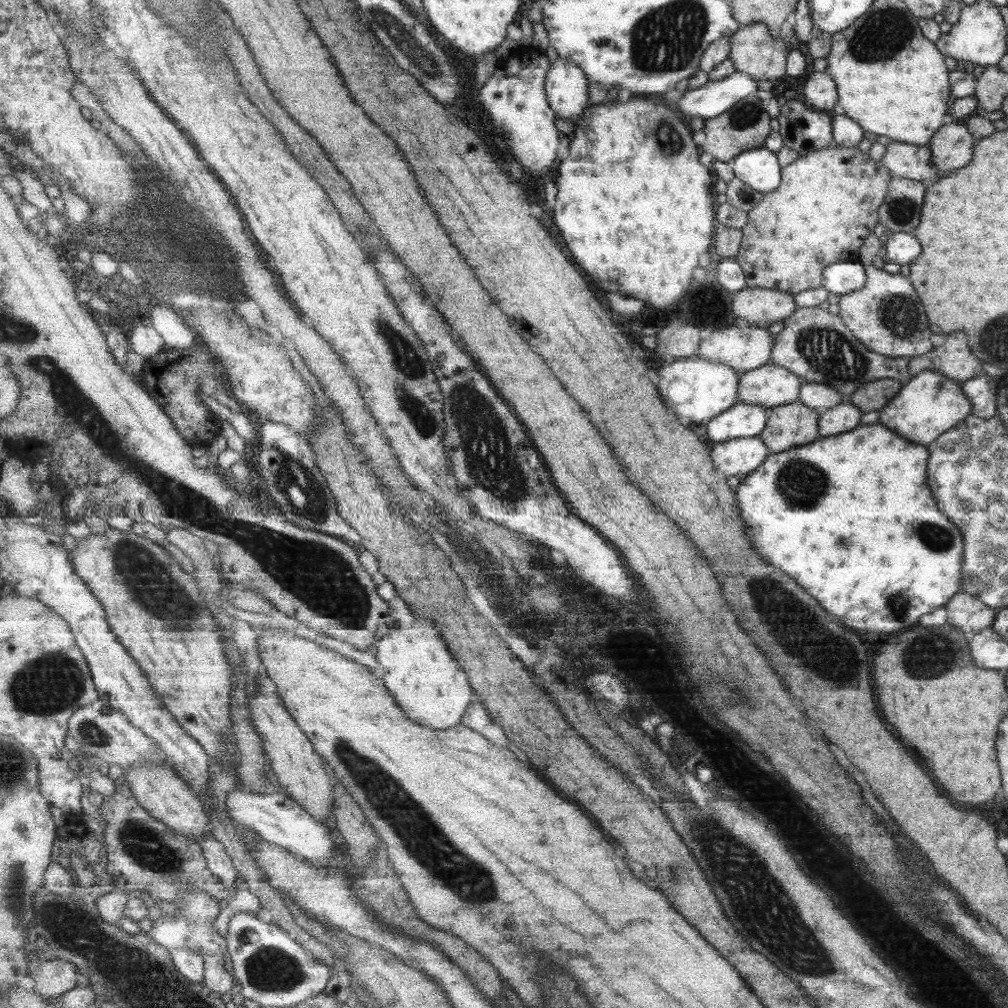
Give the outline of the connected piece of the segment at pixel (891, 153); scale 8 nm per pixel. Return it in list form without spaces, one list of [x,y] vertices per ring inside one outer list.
[[[891,141],[880,159],[891,176],[906,178],[925,185],[937,179],[929,146]]]

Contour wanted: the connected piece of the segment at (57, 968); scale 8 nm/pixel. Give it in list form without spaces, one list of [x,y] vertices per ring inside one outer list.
[[[49,960],[35,964],[31,977],[35,980],[34,991],[45,997],[57,997],[73,990],[79,980],[77,966],[67,960]]]

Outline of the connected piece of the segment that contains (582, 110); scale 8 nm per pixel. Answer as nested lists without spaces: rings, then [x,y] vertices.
[[[557,57],[557,62],[552,65],[546,80],[546,91],[550,105],[562,120],[572,120],[577,123],[580,116],[586,114],[590,107],[590,79],[581,66],[566,58]]]

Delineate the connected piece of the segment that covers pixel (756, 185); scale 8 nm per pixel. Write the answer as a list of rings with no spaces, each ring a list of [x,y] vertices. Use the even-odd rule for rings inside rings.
[[[766,147],[743,152],[733,160],[736,178],[764,195],[781,184],[781,167]]]

